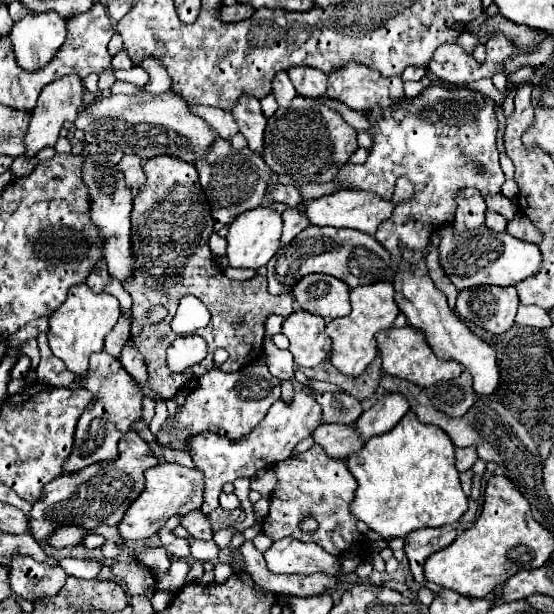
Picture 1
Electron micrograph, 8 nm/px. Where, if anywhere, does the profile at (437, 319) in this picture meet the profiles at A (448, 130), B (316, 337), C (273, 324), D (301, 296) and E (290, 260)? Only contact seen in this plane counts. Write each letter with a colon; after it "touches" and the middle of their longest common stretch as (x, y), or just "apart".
A: touches (411, 250)
B: apart
C: apart
D: apart
E: touches (395, 273)

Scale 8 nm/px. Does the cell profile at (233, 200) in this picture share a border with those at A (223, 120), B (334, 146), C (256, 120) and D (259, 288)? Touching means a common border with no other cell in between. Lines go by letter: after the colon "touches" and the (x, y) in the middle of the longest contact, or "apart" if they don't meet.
A: touches (222, 138)
B: touches (266, 163)
C: touches (253, 151)
D: touches (205, 196)

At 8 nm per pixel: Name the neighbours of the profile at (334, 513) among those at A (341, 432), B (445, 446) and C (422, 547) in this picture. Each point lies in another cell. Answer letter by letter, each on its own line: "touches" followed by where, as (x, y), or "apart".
A: touches (328, 454)
B: touches (354, 492)
C: apart

